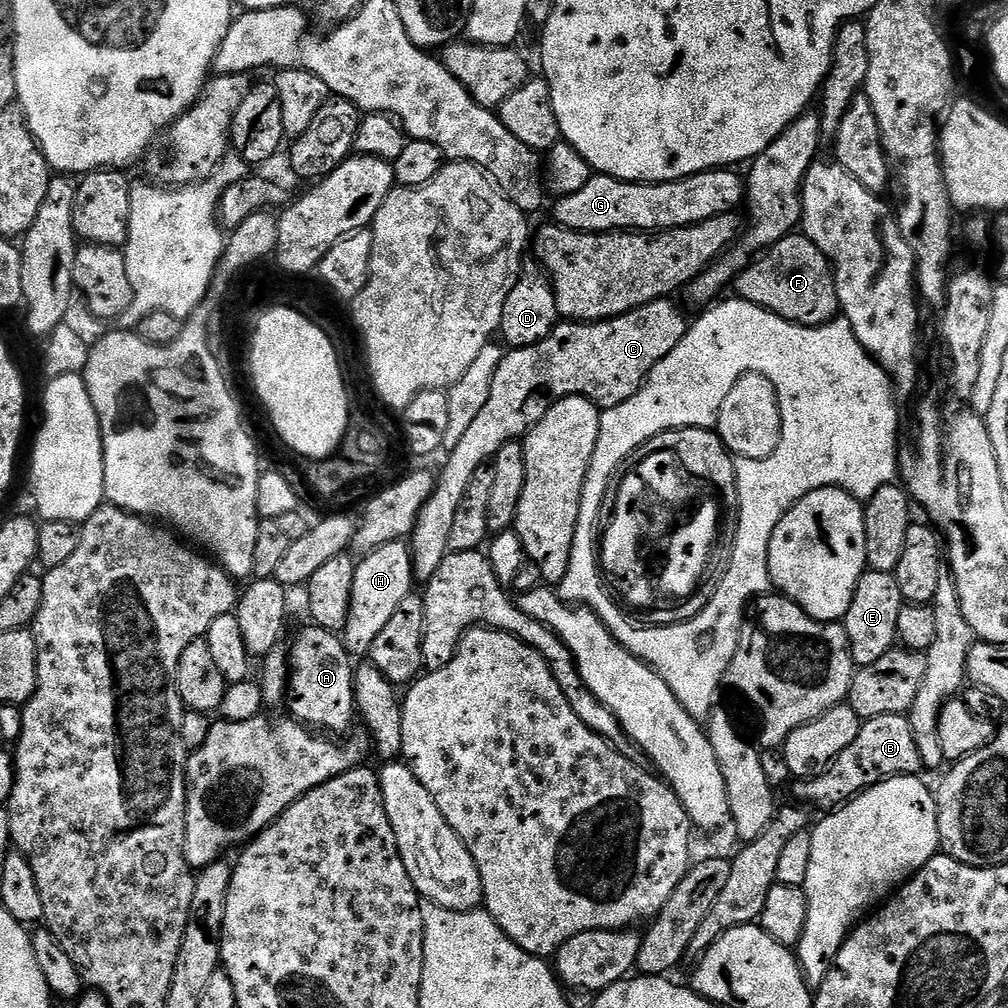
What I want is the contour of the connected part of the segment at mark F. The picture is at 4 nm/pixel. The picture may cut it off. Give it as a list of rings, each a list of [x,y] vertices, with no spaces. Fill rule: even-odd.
[[[803,234],[782,238],[774,247],[757,255],[736,277],[735,288],[739,299],[807,328],[829,324],[841,315],[832,264]]]

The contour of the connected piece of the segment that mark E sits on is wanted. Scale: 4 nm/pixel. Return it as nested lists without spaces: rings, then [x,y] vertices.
[[[865,571],[850,602],[850,610],[842,621],[848,635],[848,648],[852,651],[853,665],[862,668],[870,666],[870,662],[878,662],[882,654],[894,647],[898,640],[898,614],[905,603],[893,573]]]

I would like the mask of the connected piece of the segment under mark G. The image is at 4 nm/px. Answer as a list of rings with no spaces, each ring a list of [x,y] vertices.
[[[714,168],[684,180],[667,180],[664,184],[631,184],[613,176],[593,175],[577,193],[559,197],[555,202],[555,223],[575,232],[618,232],[635,230],[651,234],[657,230],[685,228],[706,222],[727,212],[736,212],[746,200],[746,180],[736,170]]]

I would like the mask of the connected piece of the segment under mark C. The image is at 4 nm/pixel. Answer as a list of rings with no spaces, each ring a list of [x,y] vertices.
[[[672,298],[655,300],[613,320],[601,320],[599,324],[560,322],[542,342],[505,351],[494,374],[494,383],[490,385],[486,406],[482,406],[478,418],[474,418],[466,434],[462,434],[458,446],[447,453],[448,461],[436,476],[436,489],[416,519],[410,547],[412,575],[417,581],[434,578],[438,566],[448,557],[450,530],[454,530],[458,502],[462,502],[474,474],[491,462],[502,446],[527,436],[550,405],[567,396],[585,396],[603,410],[626,402],[640,391],[654,366],[658,366],[688,332],[690,320],[684,317],[676,302]]]

